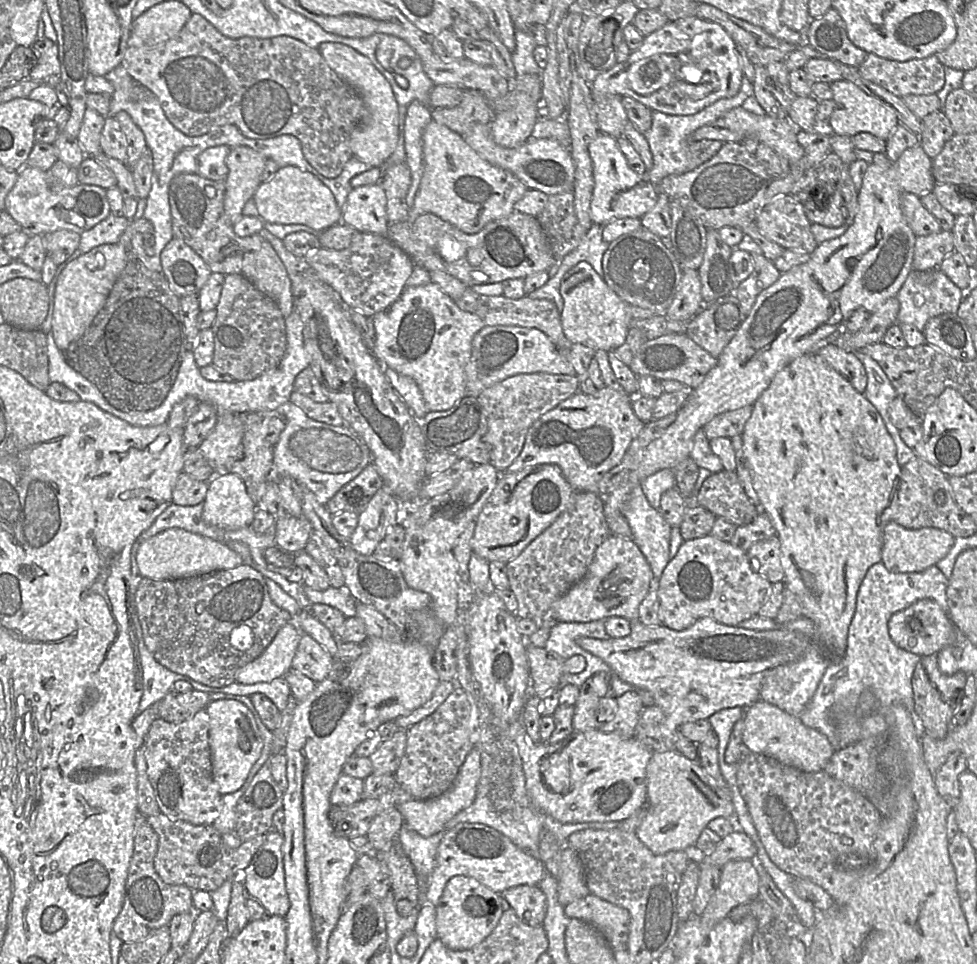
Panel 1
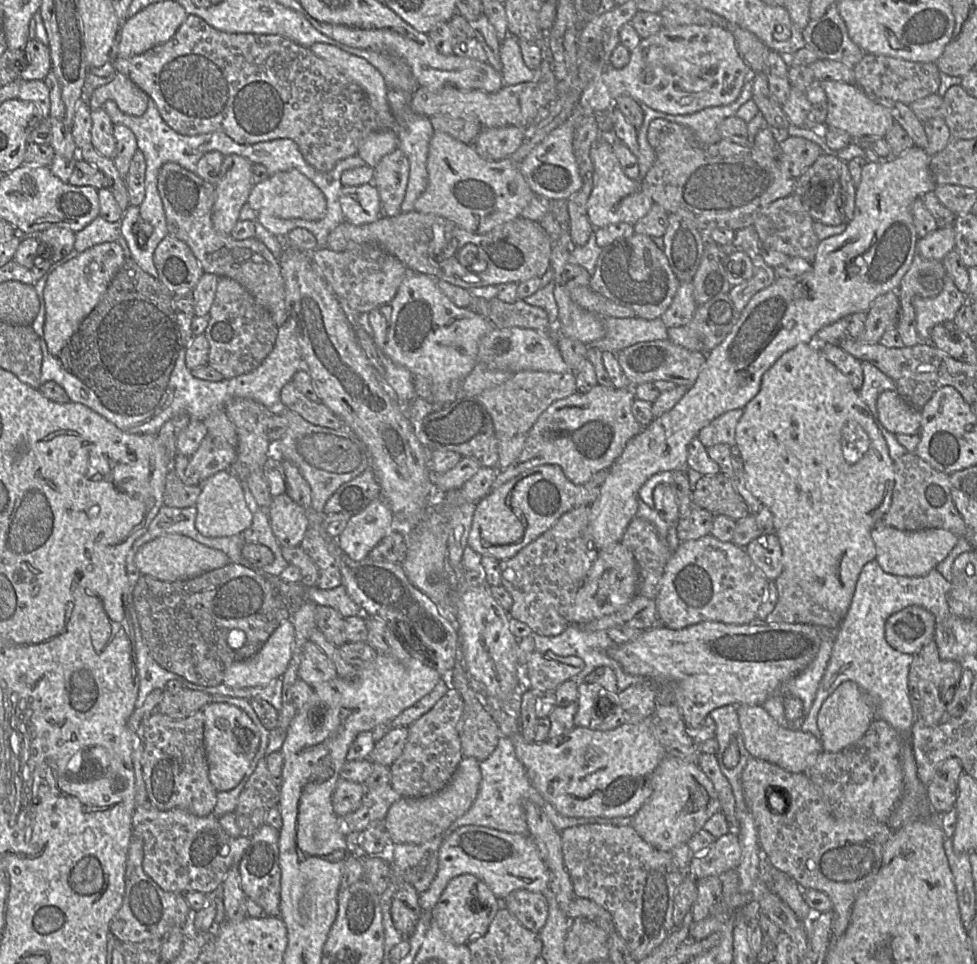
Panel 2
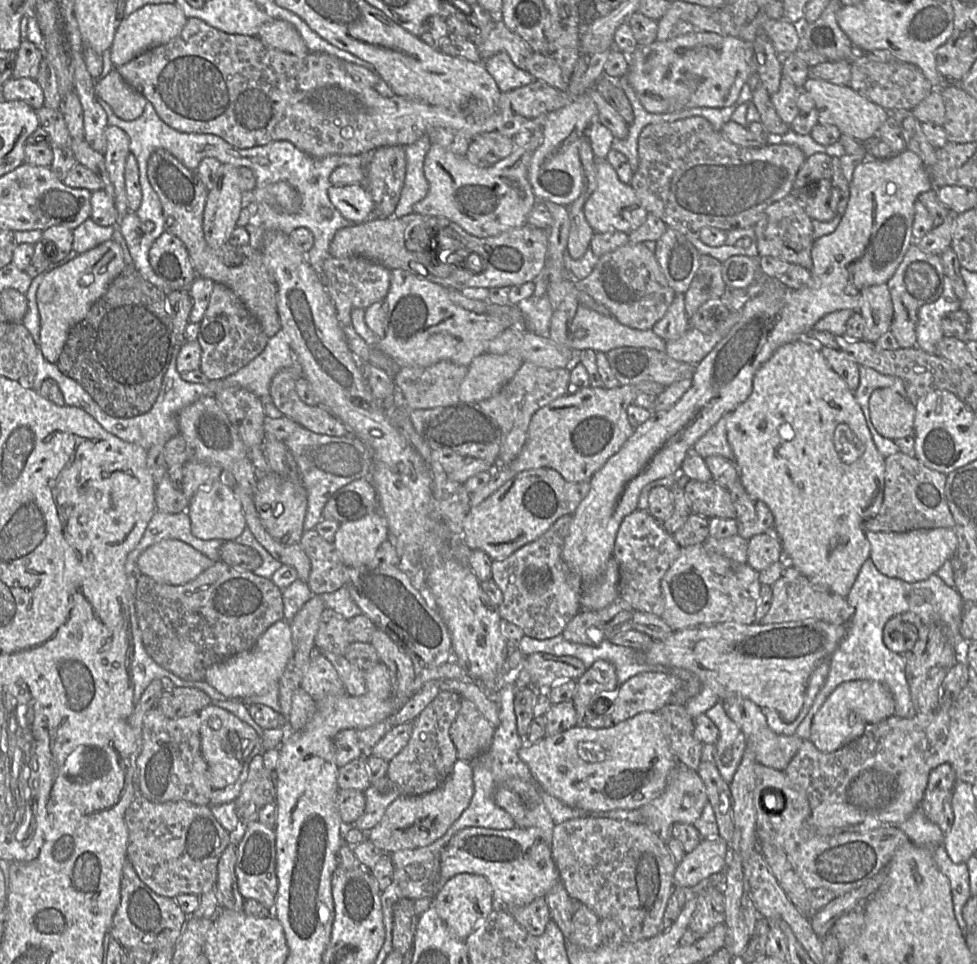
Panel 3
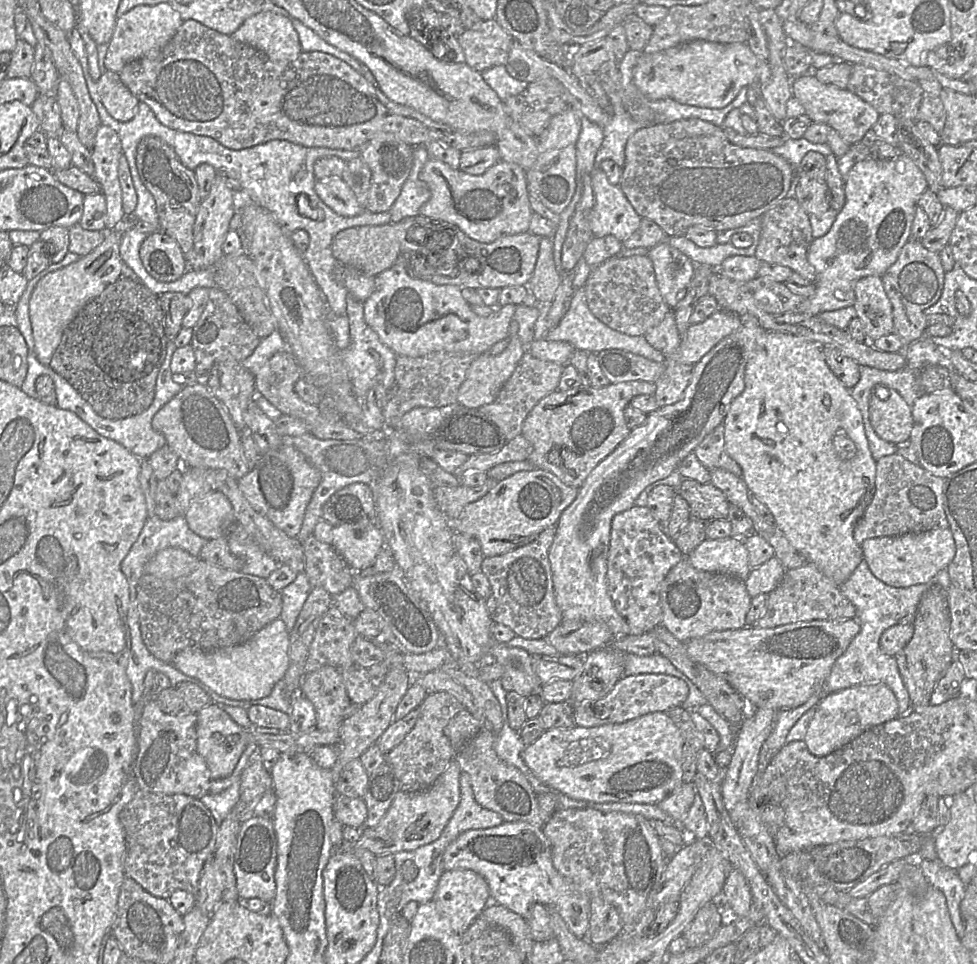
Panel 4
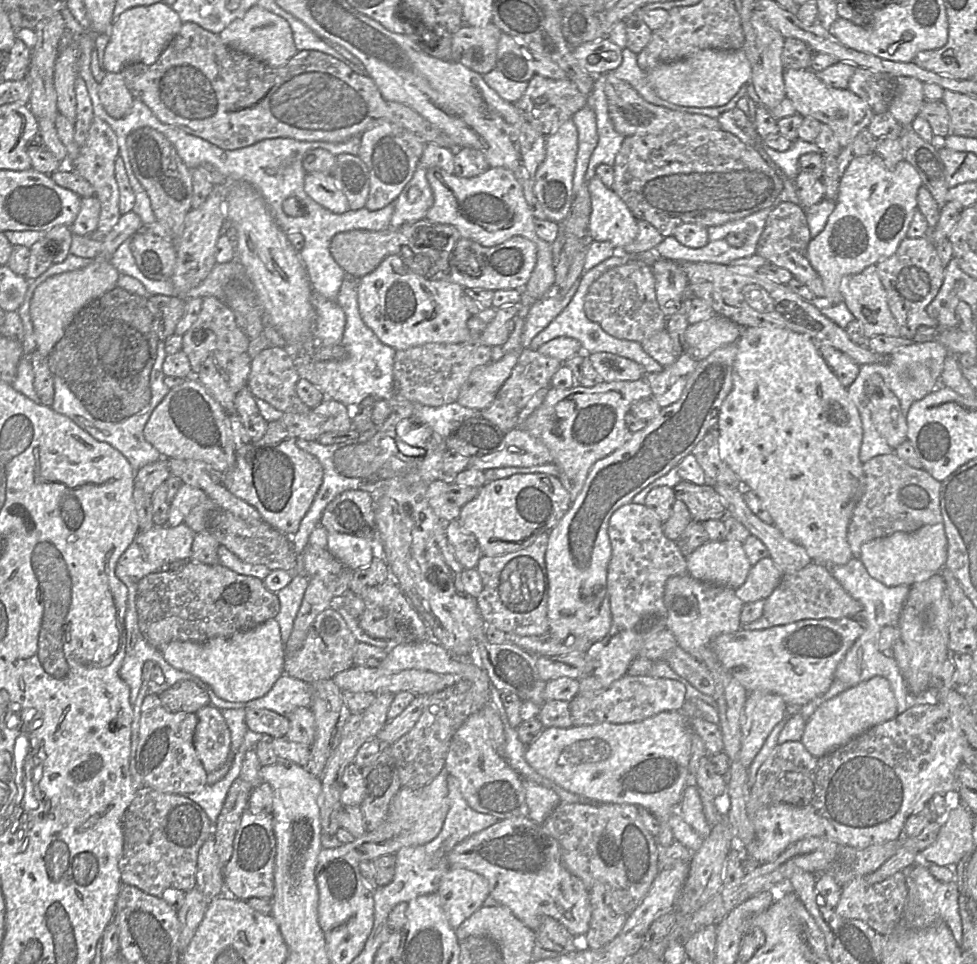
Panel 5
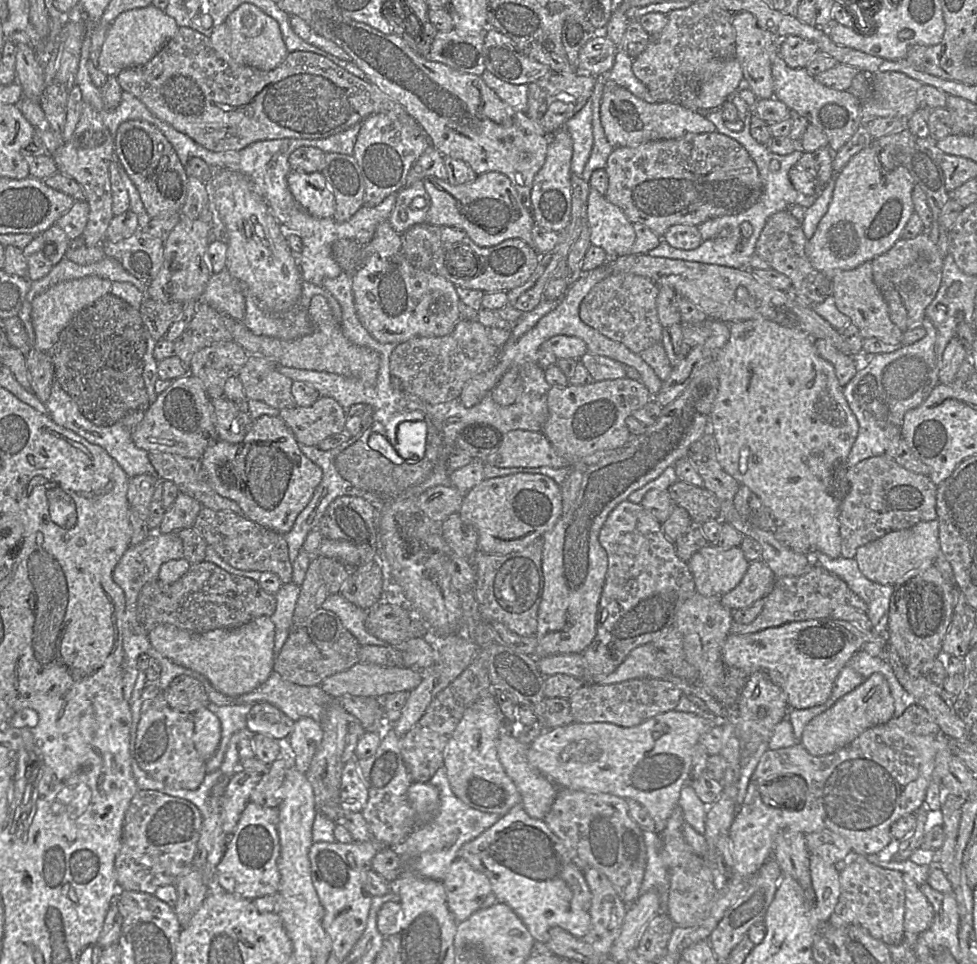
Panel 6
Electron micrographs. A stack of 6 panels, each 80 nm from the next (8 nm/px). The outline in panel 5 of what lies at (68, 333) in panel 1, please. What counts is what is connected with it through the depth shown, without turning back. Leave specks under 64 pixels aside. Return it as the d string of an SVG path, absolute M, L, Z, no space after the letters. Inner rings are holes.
M134 212L121 215L117 224L105 236L101 253L88 266L54 275L41 283L34 291L30 302L30 317L36 340L36 351L48 357L63 336L75 315L88 303L116 287L120 273L112 265L111 258L120 245L131 239L142 225Z

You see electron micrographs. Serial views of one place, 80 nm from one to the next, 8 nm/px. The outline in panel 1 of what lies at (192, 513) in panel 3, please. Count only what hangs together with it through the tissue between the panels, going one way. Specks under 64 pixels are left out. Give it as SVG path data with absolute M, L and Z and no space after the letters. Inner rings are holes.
M231 472L215 473L208 482L202 518L210 526L235 531L252 524L257 507L241 477Z

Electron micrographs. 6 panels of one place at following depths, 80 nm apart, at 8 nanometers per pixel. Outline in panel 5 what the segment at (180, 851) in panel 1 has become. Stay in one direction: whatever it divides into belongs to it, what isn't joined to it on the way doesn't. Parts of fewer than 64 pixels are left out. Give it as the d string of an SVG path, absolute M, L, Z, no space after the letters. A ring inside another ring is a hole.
M142 787L123 814L122 831L123 852L118 864L122 885L135 886L157 897L161 897L166 888L189 891L196 887L199 850L208 838L214 836L214 824L197 803L182 795Z

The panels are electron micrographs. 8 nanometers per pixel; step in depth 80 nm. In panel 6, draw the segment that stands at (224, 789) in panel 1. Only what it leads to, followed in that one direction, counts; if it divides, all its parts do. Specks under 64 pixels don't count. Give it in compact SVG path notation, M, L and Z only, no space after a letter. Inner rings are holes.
M207 707L193 713L193 743L201 759L207 761L217 750L221 741L221 723Z

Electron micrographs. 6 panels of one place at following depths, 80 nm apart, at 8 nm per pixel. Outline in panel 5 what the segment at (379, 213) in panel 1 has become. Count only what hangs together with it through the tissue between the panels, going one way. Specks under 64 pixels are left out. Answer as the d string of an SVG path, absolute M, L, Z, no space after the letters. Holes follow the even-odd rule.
M307 173L304 189L310 198L331 212L349 211L348 200L331 174Z

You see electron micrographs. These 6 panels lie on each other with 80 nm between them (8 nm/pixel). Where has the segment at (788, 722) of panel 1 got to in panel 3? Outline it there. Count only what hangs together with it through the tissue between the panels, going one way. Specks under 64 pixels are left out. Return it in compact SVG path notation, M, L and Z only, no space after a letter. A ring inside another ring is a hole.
M739 694L727 696L721 703L727 715L737 724L745 736L746 747L754 752L757 763L784 771L799 750L803 739L795 734L786 736L773 732L768 726L767 718L763 710L751 700Z

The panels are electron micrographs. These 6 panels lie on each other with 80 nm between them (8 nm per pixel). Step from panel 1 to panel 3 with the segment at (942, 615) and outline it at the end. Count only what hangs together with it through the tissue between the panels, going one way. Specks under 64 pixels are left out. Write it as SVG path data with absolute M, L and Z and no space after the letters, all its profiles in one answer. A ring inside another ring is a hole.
M912 612L890 618L883 628L883 643L892 652L905 654L913 648L923 622Z

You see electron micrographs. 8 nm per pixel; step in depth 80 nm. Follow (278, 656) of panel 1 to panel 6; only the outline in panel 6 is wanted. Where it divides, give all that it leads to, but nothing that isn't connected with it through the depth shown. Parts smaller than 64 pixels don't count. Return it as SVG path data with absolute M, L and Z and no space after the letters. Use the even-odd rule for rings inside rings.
M258 617L235 629L215 629L197 634L170 624L148 632L151 645L172 662L202 674L220 693L236 697L255 690L272 674L275 626L270 617Z

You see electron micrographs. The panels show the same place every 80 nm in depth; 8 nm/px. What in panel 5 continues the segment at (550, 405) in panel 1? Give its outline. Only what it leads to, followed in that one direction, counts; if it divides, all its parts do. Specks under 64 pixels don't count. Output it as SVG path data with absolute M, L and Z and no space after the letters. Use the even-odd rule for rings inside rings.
M529 347L520 350L510 376L498 390L492 404L481 410L481 416L497 425L504 433L517 427L517 418L531 397L540 389L551 386L551 379L562 363L556 358L544 356Z

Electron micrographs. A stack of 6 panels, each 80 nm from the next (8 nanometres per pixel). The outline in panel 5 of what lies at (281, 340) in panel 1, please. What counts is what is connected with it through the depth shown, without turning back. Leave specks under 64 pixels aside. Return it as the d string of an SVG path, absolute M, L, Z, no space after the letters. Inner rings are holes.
M209 296L203 298L198 318L182 336L182 351L187 355L192 373L199 373L202 363L216 351L247 352L250 344L248 336L238 327L235 314L225 301Z

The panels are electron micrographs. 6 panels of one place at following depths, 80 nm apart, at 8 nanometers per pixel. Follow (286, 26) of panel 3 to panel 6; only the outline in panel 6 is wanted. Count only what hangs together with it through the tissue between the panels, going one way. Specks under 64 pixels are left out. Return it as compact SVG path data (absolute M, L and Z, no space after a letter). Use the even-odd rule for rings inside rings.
M250 3L238 6L209 38L216 54L226 62L263 71L275 69L289 54L277 20Z

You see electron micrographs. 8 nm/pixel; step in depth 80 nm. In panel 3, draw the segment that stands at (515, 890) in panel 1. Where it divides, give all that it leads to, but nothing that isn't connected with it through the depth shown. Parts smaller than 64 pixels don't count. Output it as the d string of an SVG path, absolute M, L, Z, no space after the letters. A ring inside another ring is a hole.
M538 897L531 903L519 907L507 907L512 917L529 934L540 937L551 920L546 897Z

